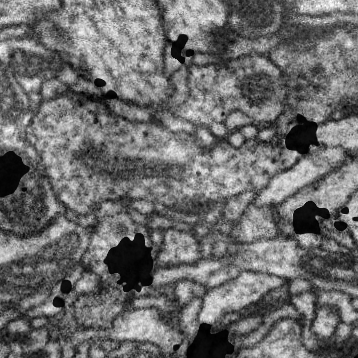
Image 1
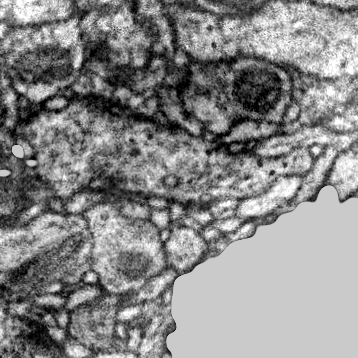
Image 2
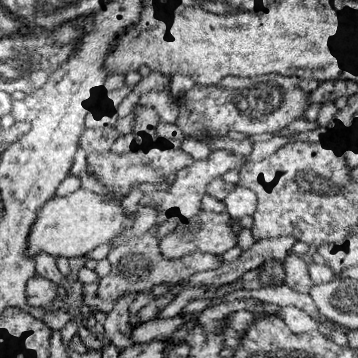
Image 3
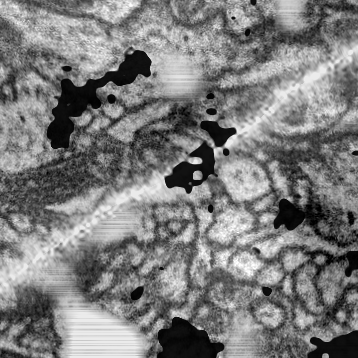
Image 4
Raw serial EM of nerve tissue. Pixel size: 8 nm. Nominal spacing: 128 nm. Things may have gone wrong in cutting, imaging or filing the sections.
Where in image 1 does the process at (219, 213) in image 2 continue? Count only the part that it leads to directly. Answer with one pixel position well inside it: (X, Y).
(234, 208)

